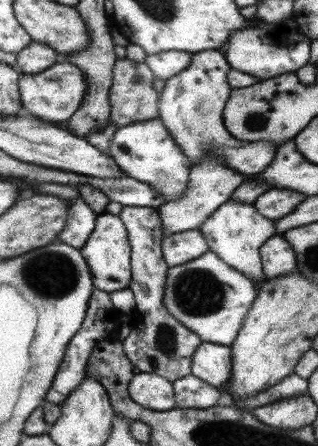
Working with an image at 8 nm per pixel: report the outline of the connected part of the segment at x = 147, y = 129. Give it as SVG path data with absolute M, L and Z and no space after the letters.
M159 117L117 128L111 142L111 157L125 171L127 177L133 177L157 189L163 202L179 199L183 195L193 168L189 158L175 144Z

